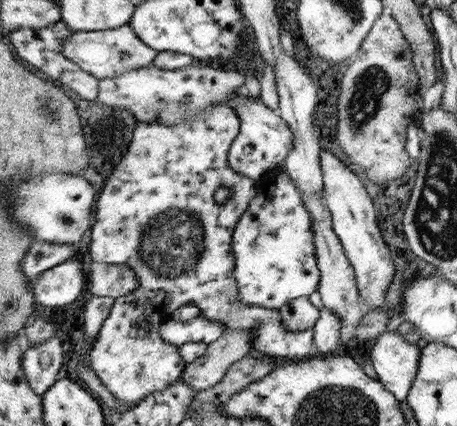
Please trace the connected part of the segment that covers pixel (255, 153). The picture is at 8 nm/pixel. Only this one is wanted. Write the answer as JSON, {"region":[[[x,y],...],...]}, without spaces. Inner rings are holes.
{"region":[[[237,94],[227,104],[235,108],[242,120],[241,131],[230,146],[230,167],[247,178],[257,180],[268,171],[275,169],[280,162],[284,162],[292,149],[293,134],[285,120],[268,106],[263,105],[261,98],[253,99],[253,97],[241,97]]]}

